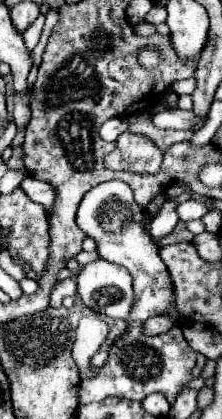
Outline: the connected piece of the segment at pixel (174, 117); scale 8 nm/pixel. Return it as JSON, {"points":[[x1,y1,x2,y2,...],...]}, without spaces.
{"points":[[160,111,156,115,152,115,152,123,158,129,194,129,200,123,206,123,206,119,200,119,198,115,194,115,192,111]]}

